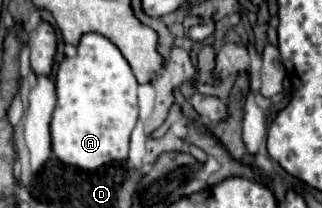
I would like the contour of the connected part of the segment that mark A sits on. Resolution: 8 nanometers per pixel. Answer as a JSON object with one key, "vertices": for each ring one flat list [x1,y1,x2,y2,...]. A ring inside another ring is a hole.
{"vertices":[[98,33,82,35,76,57,64,57,56,71,56,109,52,117,52,155,66,165,74,165,84,171,94,171,110,161,124,161,128,157,130,133,138,121,138,99,136,99,138,81,120,53,120,49]]}

